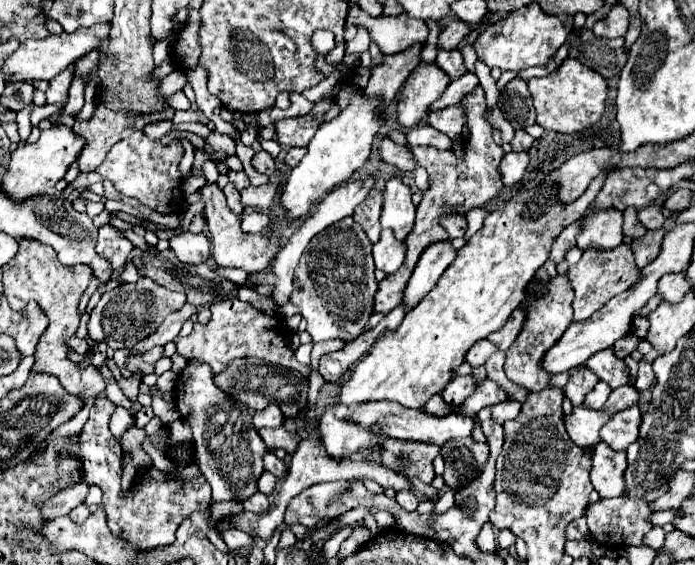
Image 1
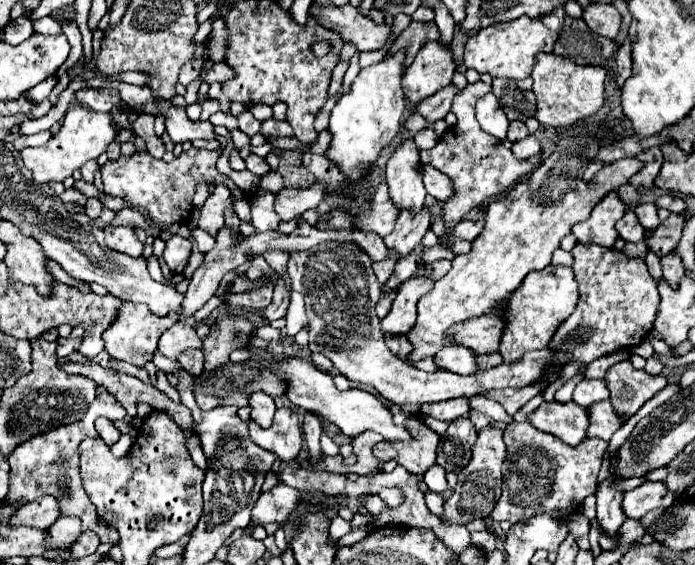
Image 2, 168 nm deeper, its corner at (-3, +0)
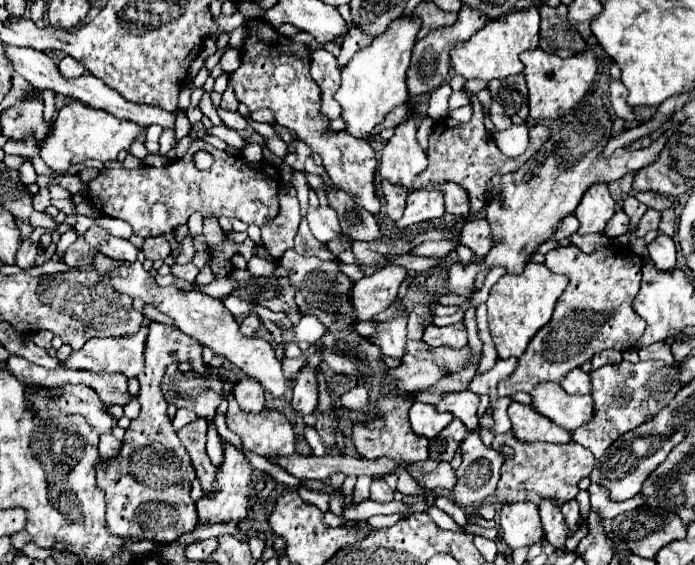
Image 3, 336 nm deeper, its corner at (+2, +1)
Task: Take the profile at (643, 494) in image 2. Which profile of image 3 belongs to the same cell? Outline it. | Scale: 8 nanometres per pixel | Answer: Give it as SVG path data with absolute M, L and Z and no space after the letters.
M597 484L589 486L589 494L591 494L591 510L597 512L601 518L609 518L609 520L615 518L617 514L623 514L625 510L631 510L643 504L639 494L625 502L609 502L609 498L605 498L605 490L601 490L601 486Z

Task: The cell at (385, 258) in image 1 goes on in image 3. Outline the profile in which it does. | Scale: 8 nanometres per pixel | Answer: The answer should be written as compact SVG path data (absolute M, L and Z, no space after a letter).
M415 190L407 196L407 206L403 218L397 222L399 228L407 228L411 224L433 220L445 214L443 192L441 190Z

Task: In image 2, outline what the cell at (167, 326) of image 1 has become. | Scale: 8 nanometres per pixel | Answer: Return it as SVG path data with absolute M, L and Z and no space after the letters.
M302 223L294 233L290 235L284 235L280 231L266 231L266 233L252 233L252 235L244 235L242 231L234 231L232 227L224 225L218 235L216 235L216 245L212 251L208 251L204 255L204 263L194 271L194 275L190 277L190 283L188 283L188 291L184 295L184 301L182 301L182 317L192 317L198 309L202 309L202 305L216 293L218 289L218 283L222 281L222 277L230 271L234 271L238 265L246 263L250 257L256 257L256 255L264 255L268 251L286 251L286 253L292 253L292 251L304 251L304 249L310 249L322 241L338 241L338 239L352 239L354 243L358 243L362 249L366 249L374 261L382 261L386 259L386 247L384 247L384 241L382 237L376 237L376 235L362 235L362 231L354 231L354 233L346 233L346 231L338 231L338 233L330 233L330 231L318 231L314 227L310 227L308 223Z

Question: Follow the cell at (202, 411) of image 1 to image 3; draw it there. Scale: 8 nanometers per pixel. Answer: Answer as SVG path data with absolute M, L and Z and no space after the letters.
M225 444L225 460L223 466L217 472L217 484L219 492L215 498L201 498L197 502L197 512L199 512L199 522L201 524L215 524L215 522L241 522L247 516L247 506L249 506L249 496L253 492L251 486L251 474L253 468L245 460L245 456L231 444Z

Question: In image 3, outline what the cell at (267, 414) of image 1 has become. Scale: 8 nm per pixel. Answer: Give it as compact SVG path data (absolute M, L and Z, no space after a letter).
M241 378L235 384L235 400L239 402L243 412L261 412L265 406L265 390L255 378Z

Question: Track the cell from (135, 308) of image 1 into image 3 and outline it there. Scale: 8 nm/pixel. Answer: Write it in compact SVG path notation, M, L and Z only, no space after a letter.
M147 326L129 338L91 338L81 350L75 350L67 360L61 360L61 366L93 372L121 372L127 378L133 378L145 364L145 334Z

